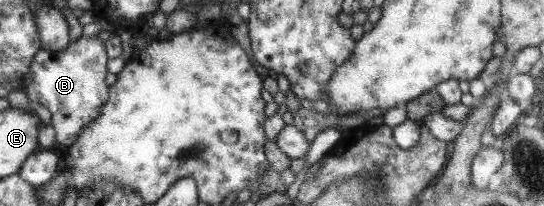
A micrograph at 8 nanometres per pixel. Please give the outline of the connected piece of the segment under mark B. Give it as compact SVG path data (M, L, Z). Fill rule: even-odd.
M99 35L77 37L77 41L70 42L64 50L41 50L35 58L32 70L24 77L23 92L35 103L40 103L52 114L51 125L55 132L56 145L71 145L77 141L85 126L101 114L103 105L108 101L108 85L105 84L105 75L107 75L107 54L105 45Z

